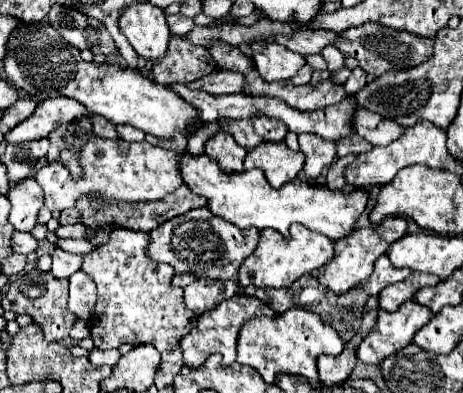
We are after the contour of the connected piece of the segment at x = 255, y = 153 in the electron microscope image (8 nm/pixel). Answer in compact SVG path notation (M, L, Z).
M262 142L248 152L244 166L246 170L264 170L268 182L280 188L296 178L304 166L304 156L302 152L292 152L284 142Z

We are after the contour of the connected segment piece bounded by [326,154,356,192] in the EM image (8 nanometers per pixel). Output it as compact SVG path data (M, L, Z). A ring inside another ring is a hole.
M348 154L344 158L338 158L330 168L328 168L328 174L326 174L326 186L328 188L344 188L346 192L350 192L352 188L346 184L344 180L344 168L354 160L356 156L354 154Z

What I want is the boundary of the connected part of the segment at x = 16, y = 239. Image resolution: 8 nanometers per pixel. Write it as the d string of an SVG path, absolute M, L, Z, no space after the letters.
M14 232L14 236L12 236L12 250L16 254L24 254L26 256L26 254L34 252L36 246L38 246L38 242L34 240L34 236L30 232Z

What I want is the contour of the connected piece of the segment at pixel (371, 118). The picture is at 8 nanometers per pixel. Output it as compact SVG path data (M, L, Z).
M358 108L358 112L354 112L354 130L374 146L386 146L392 140L400 138L404 132L404 128L394 120L382 118L364 108Z

